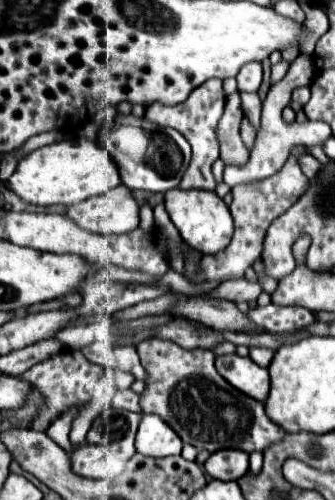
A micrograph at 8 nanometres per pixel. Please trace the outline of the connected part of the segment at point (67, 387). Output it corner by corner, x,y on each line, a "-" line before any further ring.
64,349
62,353
56,353
54,357
48,357
44,361
36,363
34,367
30,367
28,371
24,371
22,375
18,375
18,379
28,381
42,395
42,399
44,399
44,405
40,407
38,415
30,423
30,427
34,431
46,431
50,427
50,423
62,411
66,411
70,405
86,403
86,361
88,359
80,351

